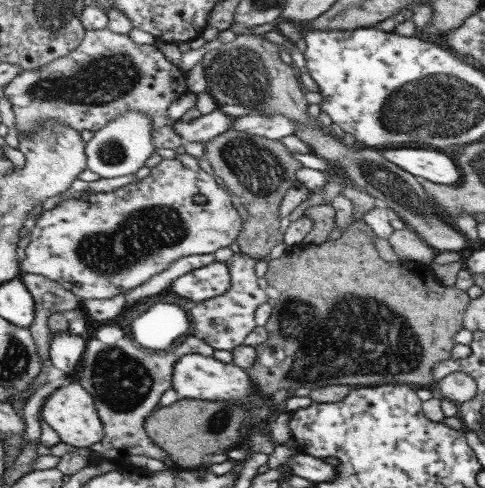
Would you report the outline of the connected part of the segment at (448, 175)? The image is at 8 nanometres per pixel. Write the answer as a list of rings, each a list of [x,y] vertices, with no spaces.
[[[383,149],[381,153],[389,162],[418,179],[447,186],[455,186],[461,181],[460,170],[455,167],[452,158],[438,149]]]

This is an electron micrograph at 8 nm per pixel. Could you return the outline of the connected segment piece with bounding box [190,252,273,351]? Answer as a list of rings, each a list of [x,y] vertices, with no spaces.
[[[237,253],[229,262],[232,274],[231,288],[221,296],[198,303],[190,310],[191,318],[195,322],[194,335],[207,341],[217,350],[232,351],[238,346],[245,345],[246,338],[257,326],[255,312],[259,304],[267,302],[267,298],[273,295],[271,288],[262,289],[261,278],[257,276],[257,259],[251,258],[245,253]]]

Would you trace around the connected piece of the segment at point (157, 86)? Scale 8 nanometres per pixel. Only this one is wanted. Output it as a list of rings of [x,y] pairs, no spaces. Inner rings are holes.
[[[89,30],[82,43],[71,53],[51,64],[35,70],[25,70],[4,89],[4,96],[12,106],[16,118],[16,130],[20,134],[32,134],[50,120],[66,124],[75,130],[91,130],[96,133],[112,120],[130,110],[144,112],[153,123],[153,144],[156,148],[179,148],[185,140],[174,129],[175,120],[168,117],[167,109],[173,102],[186,96],[188,73],[173,64],[157,44],[135,44],[127,34],[115,34],[111,30]]]

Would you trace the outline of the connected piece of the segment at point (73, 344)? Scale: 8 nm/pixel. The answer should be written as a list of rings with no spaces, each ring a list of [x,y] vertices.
[[[71,331],[52,332],[50,340],[50,362],[67,376],[81,366],[88,341]]]

